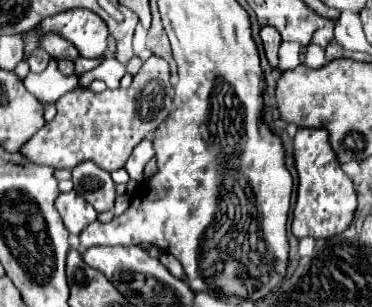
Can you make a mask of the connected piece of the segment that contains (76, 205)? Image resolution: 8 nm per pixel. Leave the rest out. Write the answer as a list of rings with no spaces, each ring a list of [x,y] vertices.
[[[61,192],[55,200],[55,208],[71,234],[81,234],[83,228],[97,220],[95,208],[91,208],[77,192]]]

